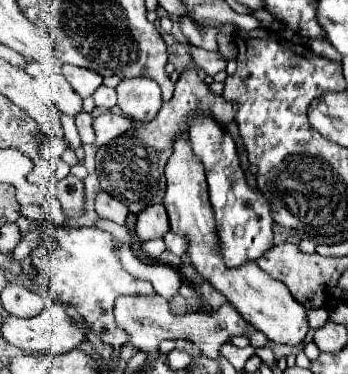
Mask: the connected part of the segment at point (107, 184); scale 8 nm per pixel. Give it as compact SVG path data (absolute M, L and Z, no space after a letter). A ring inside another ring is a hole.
M188 69L180 75L174 89L174 97L162 105L162 111L156 115L156 119L148 123L134 121L134 127L128 133L112 139L108 145L98 149L96 171L100 187L118 201L122 201L130 209L130 213L138 215L146 207L162 203L166 191L164 167L174 151L174 141L180 135L180 131L190 129L192 111L210 115L222 127L226 127L234 119L234 107L230 107L230 103L222 103L222 97L214 95L210 87L196 75L196 71Z

